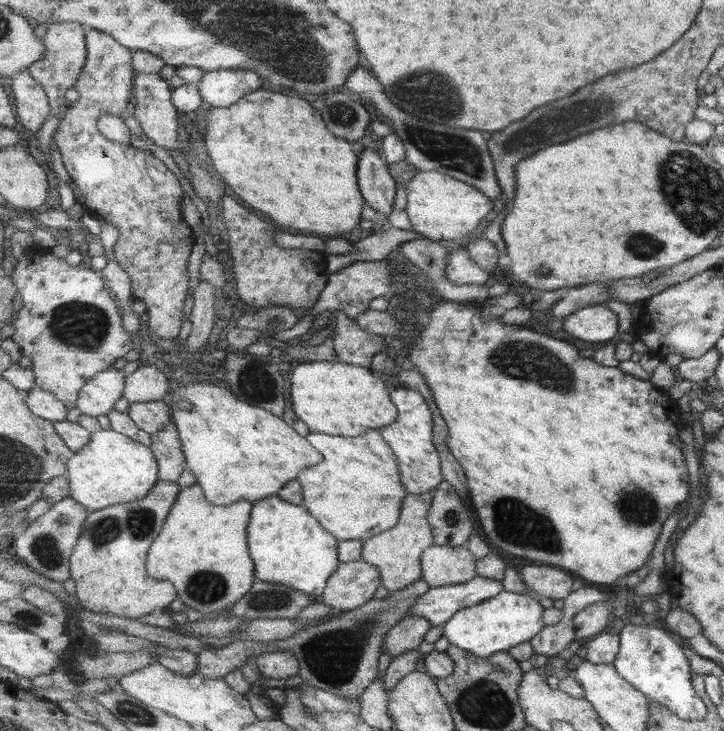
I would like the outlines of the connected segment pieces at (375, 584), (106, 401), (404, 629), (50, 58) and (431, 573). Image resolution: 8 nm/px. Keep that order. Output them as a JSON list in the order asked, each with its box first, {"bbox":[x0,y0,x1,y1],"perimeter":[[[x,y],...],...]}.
[{"bbox":[320,560,382,610],"perimeter":[[[363,560],[345,562],[329,578],[320,600],[335,610],[355,610],[367,604],[382,586],[380,570]]]},{"bbox":[76,368,126,416],"perimeter":[[[112,368],[97,373],[81,389],[76,408],[89,416],[108,415],[124,398],[126,377],[123,371]]]},{"bbox":[382,615,432,658],"perimeter":[[[409,615],[403,618],[387,633],[382,652],[396,658],[418,648],[426,640],[426,634],[431,627],[432,624],[422,616]]]},{"bbox":[30,22,88,122],"perimeter":[[[55,22],[47,25],[44,43],[48,52],[41,60],[35,62],[30,68],[31,76],[37,80],[46,91],[51,105],[51,115],[61,122],[70,104],[65,100],[69,88],[75,88],[78,77],[88,62],[87,28],[80,23]]]},{"bbox":[422,544,478,587],"perimeter":[[[434,544],[424,550],[422,579],[431,587],[463,584],[478,576],[477,561],[467,545],[450,547]]]}]

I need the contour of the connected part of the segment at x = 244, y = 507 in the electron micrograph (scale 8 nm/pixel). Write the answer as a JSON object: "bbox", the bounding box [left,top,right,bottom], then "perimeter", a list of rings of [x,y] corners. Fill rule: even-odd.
{"bbox":[148,484,257,614],"perimeter":[[[193,484],[180,490],[173,512],[149,552],[148,574],[173,582],[186,607],[211,614],[239,602],[257,580],[247,528],[254,504],[241,500],[229,506],[216,506],[207,500],[203,489]]]}

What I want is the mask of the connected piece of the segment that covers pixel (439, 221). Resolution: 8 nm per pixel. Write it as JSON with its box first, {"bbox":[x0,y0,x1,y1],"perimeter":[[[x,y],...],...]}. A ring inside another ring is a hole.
{"bbox":[406,171,495,242],"perimeter":[[[417,171],[406,187],[413,231],[438,242],[469,240],[495,207],[495,202],[472,184],[439,171]]]}

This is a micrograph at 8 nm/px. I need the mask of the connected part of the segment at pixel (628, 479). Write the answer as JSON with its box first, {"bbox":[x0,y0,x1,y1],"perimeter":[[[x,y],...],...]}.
{"bbox":[402,298,687,584],"perimeter":[[[436,298],[434,306],[429,310],[428,325],[419,332],[420,339],[409,345],[412,351],[403,355],[402,363],[421,371],[434,392],[441,414],[449,424],[449,448],[467,472],[471,498],[475,500],[474,508],[479,512],[478,520],[490,542],[513,556],[557,567],[595,584],[621,581],[627,572],[641,568],[653,550],[653,536],[657,540],[665,518],[681,500],[687,498],[687,470],[679,452],[681,440],[677,436],[679,422],[669,420],[675,412],[671,398],[653,387],[649,381],[623,373],[616,367],[597,364],[590,357],[581,357],[577,348],[567,341],[537,332],[529,326],[505,325],[500,316],[483,316],[482,304],[471,301],[456,303]]]}

